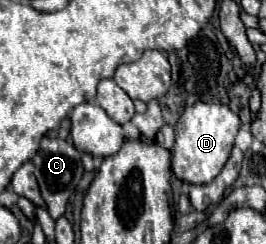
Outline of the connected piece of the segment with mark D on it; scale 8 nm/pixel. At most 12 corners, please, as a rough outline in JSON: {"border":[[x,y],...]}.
{"border":[[195,103],[175,123],[173,175],[211,183],[223,169],[239,117]]}

